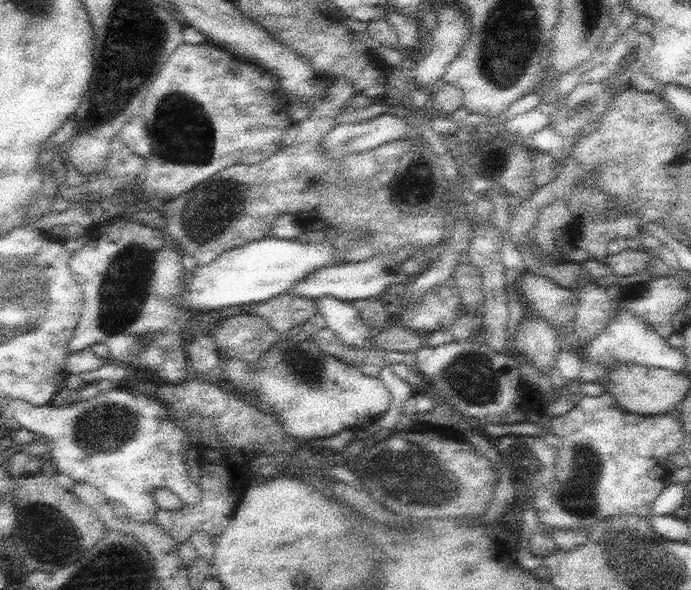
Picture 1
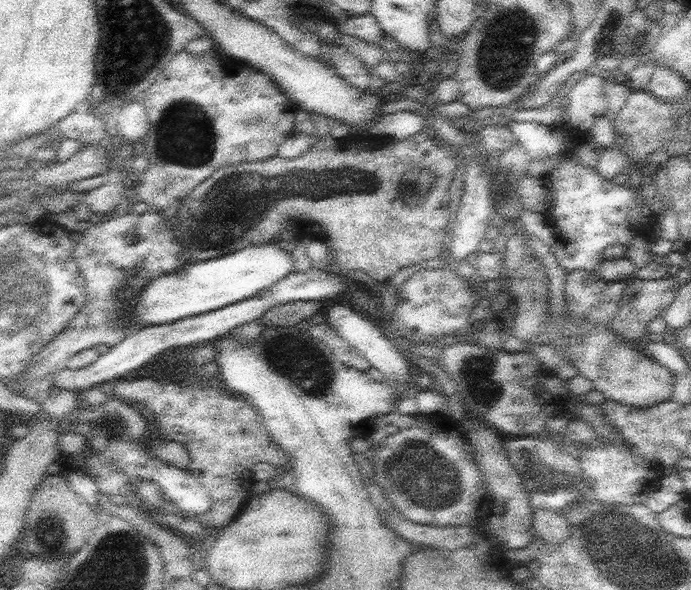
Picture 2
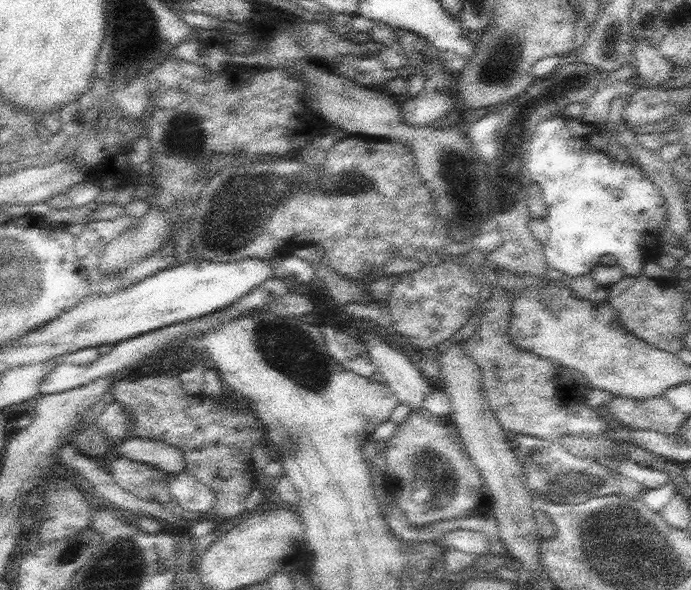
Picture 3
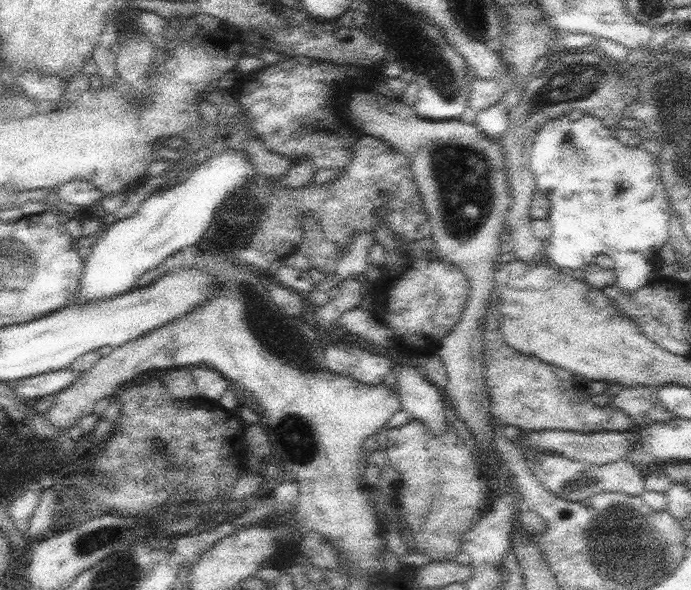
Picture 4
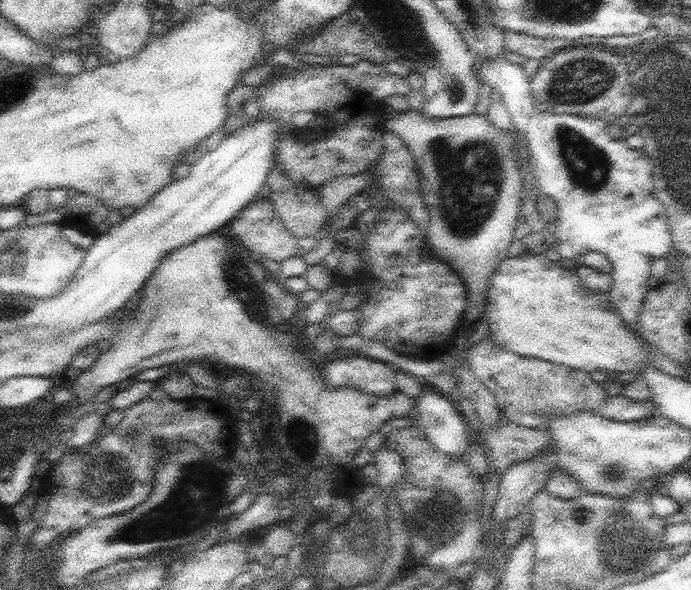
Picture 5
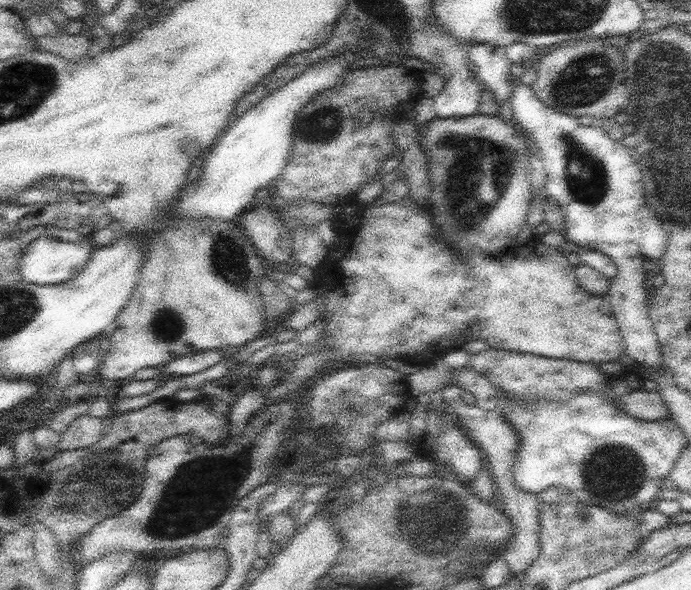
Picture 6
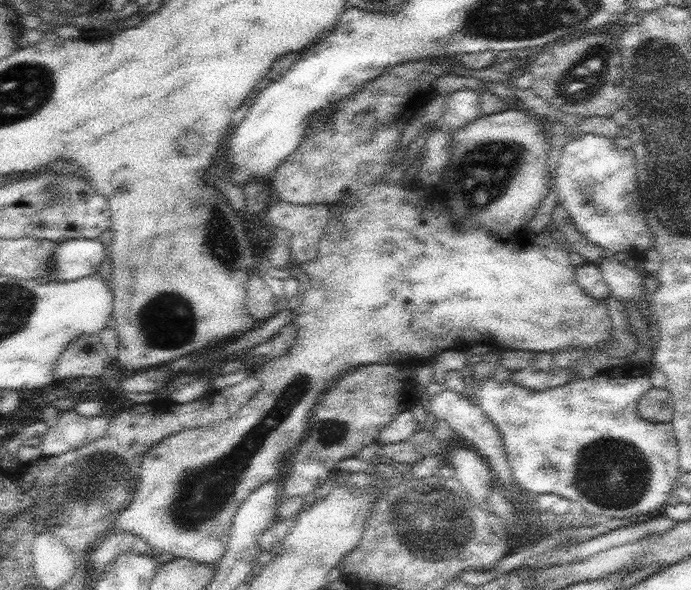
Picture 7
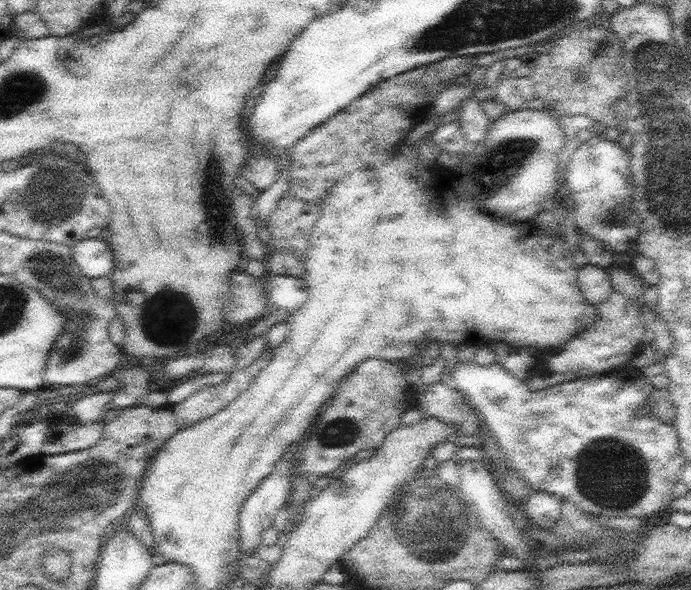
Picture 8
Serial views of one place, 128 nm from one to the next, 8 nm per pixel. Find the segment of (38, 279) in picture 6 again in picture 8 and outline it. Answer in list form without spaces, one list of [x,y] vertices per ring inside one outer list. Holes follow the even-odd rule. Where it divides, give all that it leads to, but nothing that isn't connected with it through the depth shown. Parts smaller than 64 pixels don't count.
[[[102,237],[82,240],[72,247],[76,265],[89,279],[106,276],[113,271],[116,259],[112,253],[112,245]]]

